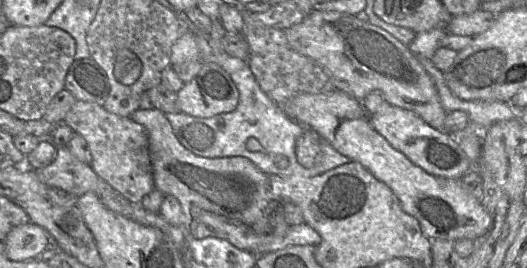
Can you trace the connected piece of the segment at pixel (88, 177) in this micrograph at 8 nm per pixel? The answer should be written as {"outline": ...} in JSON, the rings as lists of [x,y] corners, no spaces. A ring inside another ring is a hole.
{"outline":[[[57,146],[57,158],[48,166],[35,170],[39,180],[48,187],[65,190],[77,197],[86,192],[97,191],[98,180],[102,180],[92,169],[90,164],[80,161],[74,156],[68,146]]]}

